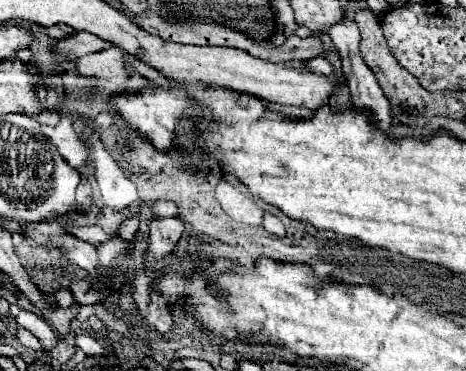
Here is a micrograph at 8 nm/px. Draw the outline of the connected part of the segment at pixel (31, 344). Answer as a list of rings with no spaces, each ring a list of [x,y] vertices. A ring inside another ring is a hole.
[[[18,326],[16,337],[25,347],[28,347],[35,351],[39,351],[42,349],[39,340],[30,331],[22,328],[22,326]]]

